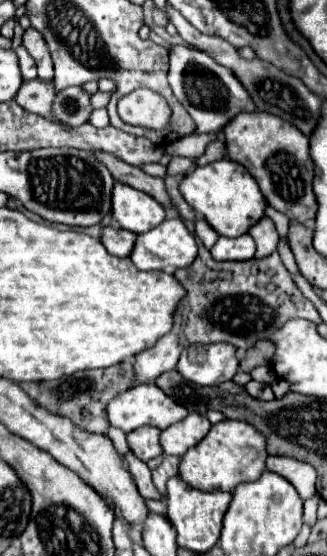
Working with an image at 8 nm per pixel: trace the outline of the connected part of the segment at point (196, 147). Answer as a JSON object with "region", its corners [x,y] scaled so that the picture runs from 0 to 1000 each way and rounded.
{"region":[[[679,234],[661,237],[661,241],[648,241],[648,245],[642,245],[642,241],[593,241],[593,245],[581,241],[581,245],[569,245],[569,248],[550,248],[550,255],[526,255],[502,273],[520,277],[520,281],[563,281],[563,284],[606,288],[606,284],[624,277],[630,263],[636,263],[642,255],[667,252],[673,241],[679,241]]]}

